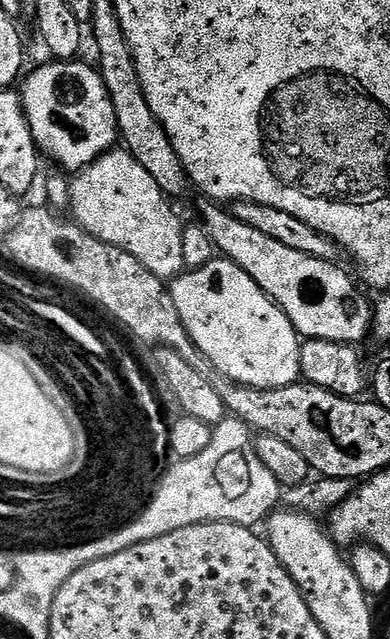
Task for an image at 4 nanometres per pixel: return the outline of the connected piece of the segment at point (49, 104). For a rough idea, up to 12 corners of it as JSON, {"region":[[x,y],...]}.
{"region":[[91,62],[23,80],[41,156],[79,173],[117,146],[114,101]]}

